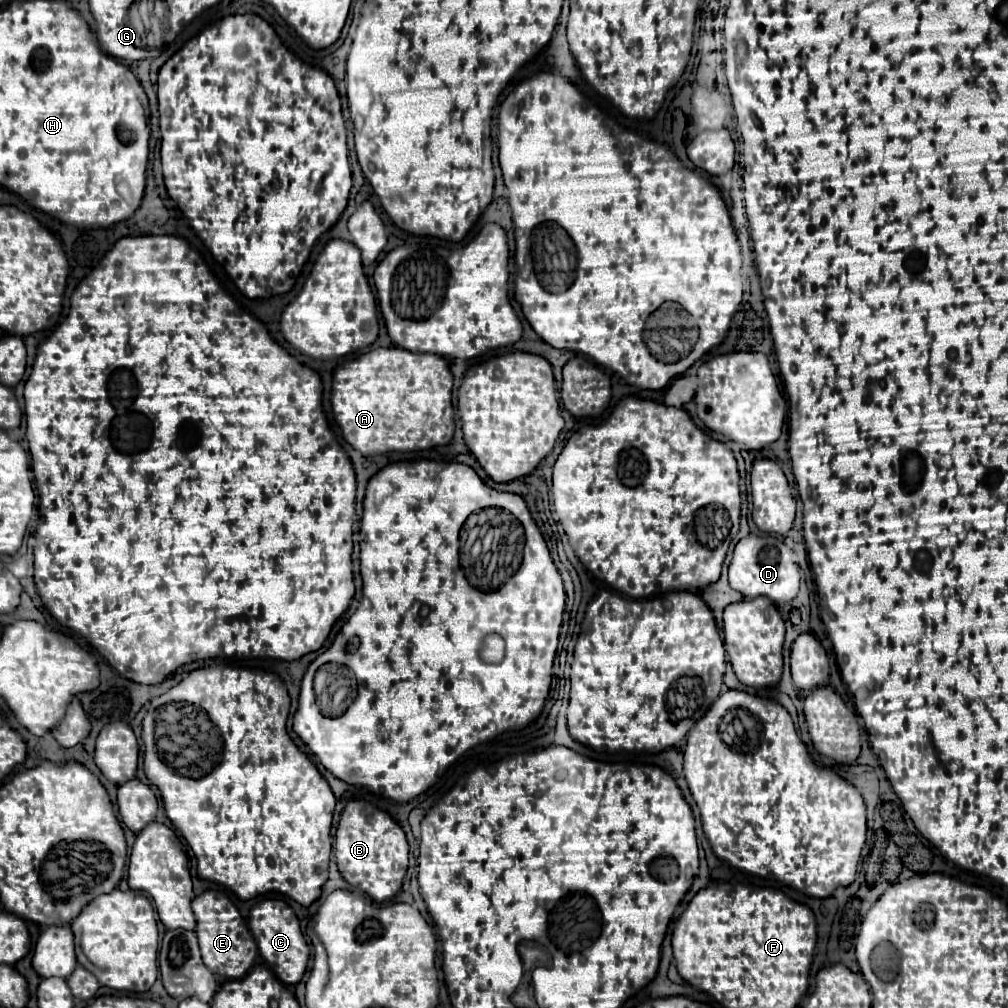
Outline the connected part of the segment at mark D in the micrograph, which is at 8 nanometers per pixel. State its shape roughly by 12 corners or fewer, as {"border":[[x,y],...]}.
{"border":[[746,536],[728,566],[744,598],[798,594],[794,552],[776,536]]}

